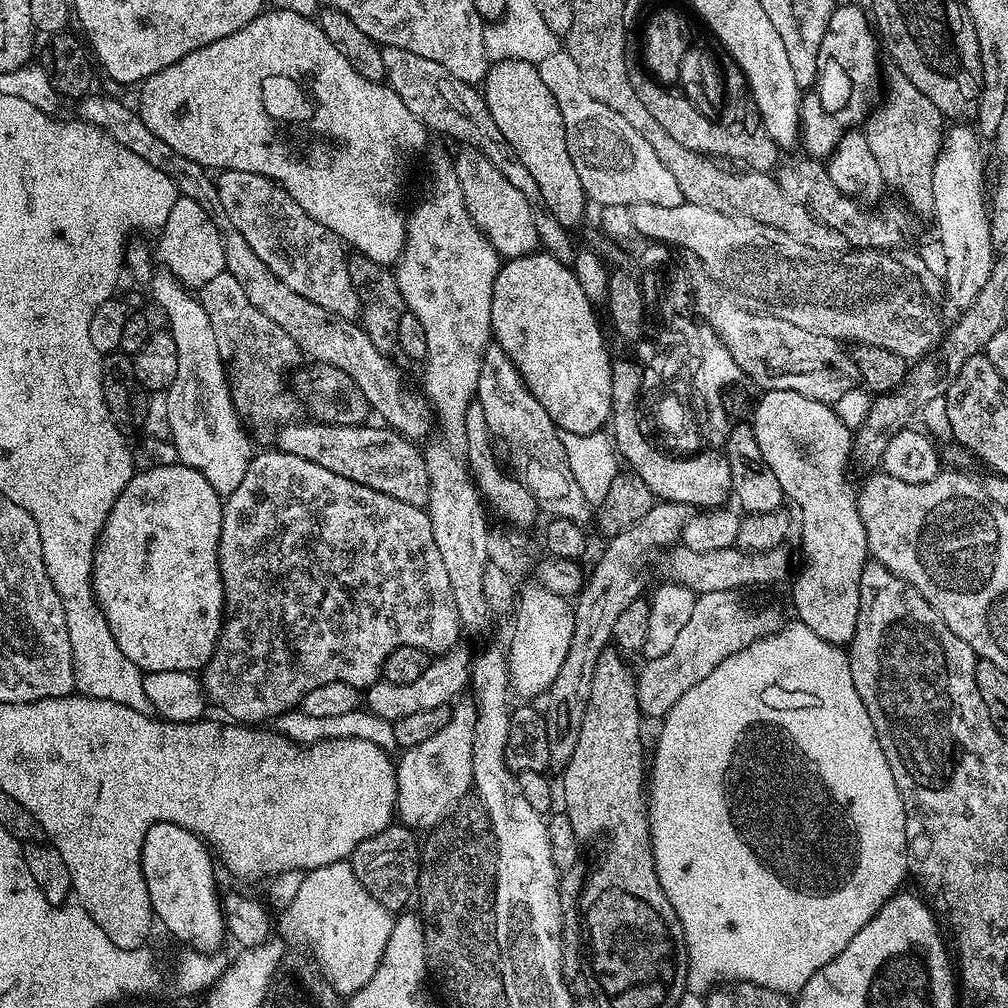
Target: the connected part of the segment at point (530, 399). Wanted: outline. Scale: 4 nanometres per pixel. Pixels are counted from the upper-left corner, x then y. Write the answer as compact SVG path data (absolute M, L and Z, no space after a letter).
M489 344L482 358L482 370L478 374L475 403L486 414L487 425L492 435L492 444L502 465L507 471L532 492L541 513L552 518L566 518L584 526L593 519L593 505L586 502L578 482L574 482L574 470L570 470L570 458L566 458L566 446L562 446L560 429L546 414L542 402L526 386L518 374L514 362L499 344Z

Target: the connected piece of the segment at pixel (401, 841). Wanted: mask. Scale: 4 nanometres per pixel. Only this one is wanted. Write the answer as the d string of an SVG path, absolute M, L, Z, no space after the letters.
M393 822L389 828L382 830L382 834L374 834L374 838L366 838L353 850L350 863L358 882L362 882L365 890L371 894L382 906L386 906L388 911L396 914L408 904L408 899L413 899L420 882L420 853L422 851L421 841L416 841L417 833L411 828L404 827L399 822Z

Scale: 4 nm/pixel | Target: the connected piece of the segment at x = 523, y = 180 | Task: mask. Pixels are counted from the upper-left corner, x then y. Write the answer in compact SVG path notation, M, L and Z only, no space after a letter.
M383 45L380 49L384 74L388 87L402 98L402 103L409 108L410 114L418 118L428 129L429 133L441 132L444 136L453 136L456 140L465 140L463 143L469 148L476 149L485 156L491 164L516 187L525 198L531 202L531 212L534 214L535 229L538 230L541 247L564 263L571 263L575 259L576 246L574 246L569 229L562 226L558 218L550 213L548 206L543 204L542 194L534 182L533 175L526 170L525 163L518 158L514 147L506 140L493 115L487 109L481 89L462 82L446 70L439 62L431 58L422 58L422 54L410 54L410 50L402 50L398 46Z

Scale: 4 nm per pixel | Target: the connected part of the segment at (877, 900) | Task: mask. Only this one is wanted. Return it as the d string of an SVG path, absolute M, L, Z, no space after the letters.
M799 622L791 623L785 623L775 632L770 632L761 640L754 641L746 650L738 650L738 654L726 658L726 662L722 662L710 674L706 674L706 678L702 678L702 682L698 682L693 688L686 690L686 694L682 694L682 698L678 698L678 702L668 711L668 715L663 717L661 724L664 725L661 726L660 737L656 740L656 753L653 756L651 753L650 756L650 791L647 793L646 799L648 801L648 829L652 835L652 857L658 874L658 882L662 886L670 906L674 906L674 914L678 914L678 922L684 931L684 941L688 947L687 991L689 993L707 993L713 986L719 985L716 983L720 979L724 979L732 980L731 982L766 986L770 990L779 992L798 994L806 986L806 982L810 982L810 978L814 978L814 974L818 970L822 970L822 966L826 966L826 962L838 958L838 954L842 954L842 950L846 950L846 946L850 946L850 938L854 938L854 934L858 934L858 930L862 930L862 926L866 926L866 922L870 922L870 918L874 918L878 914L880 907L891 896L901 891L903 884L900 883L903 882L904 876L906 880L909 875L904 803L898 794L894 774L890 774L890 762L886 762L886 754L878 742L874 722L870 722L870 714L866 710L862 698L858 698L858 690L854 686L854 678L850 674L847 651L843 647L818 638L818 634L814 634L814 630L810 630L810 626Z

